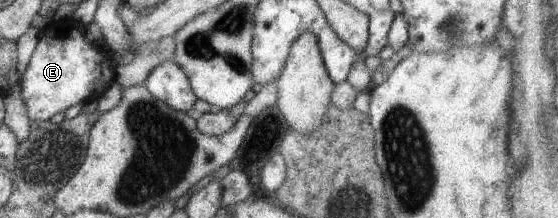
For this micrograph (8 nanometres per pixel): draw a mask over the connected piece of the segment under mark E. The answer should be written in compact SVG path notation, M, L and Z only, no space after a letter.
M61 19L53 21L39 30L38 44L30 56L30 61L20 78L20 97L26 108L29 120L44 122L65 109L78 103L97 99L109 82L106 79L105 67L102 64L104 56L93 44L84 39L85 20Z

